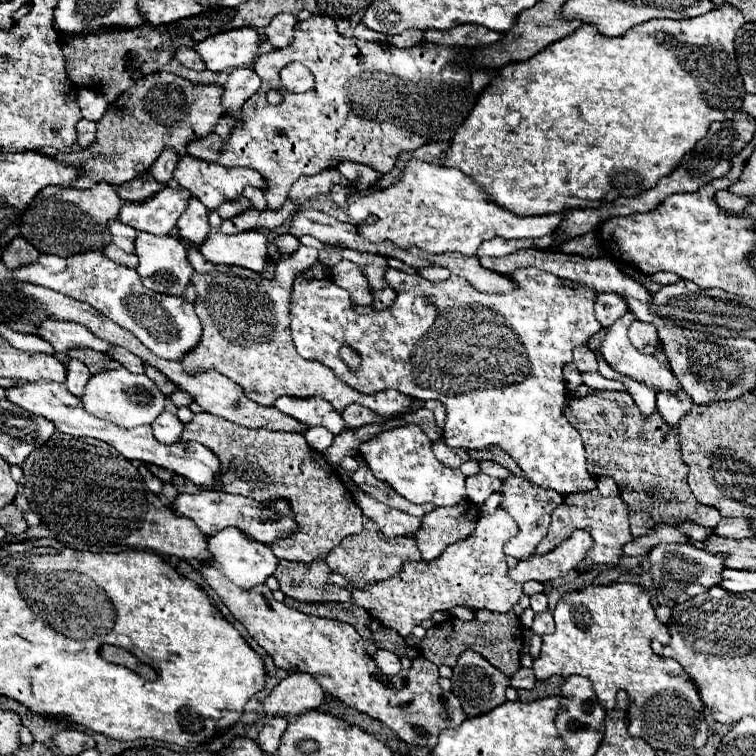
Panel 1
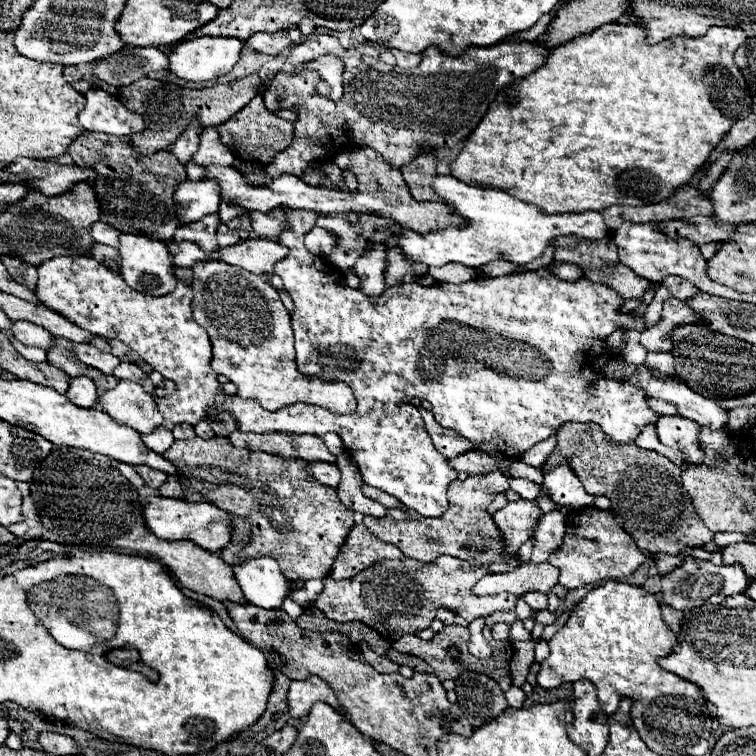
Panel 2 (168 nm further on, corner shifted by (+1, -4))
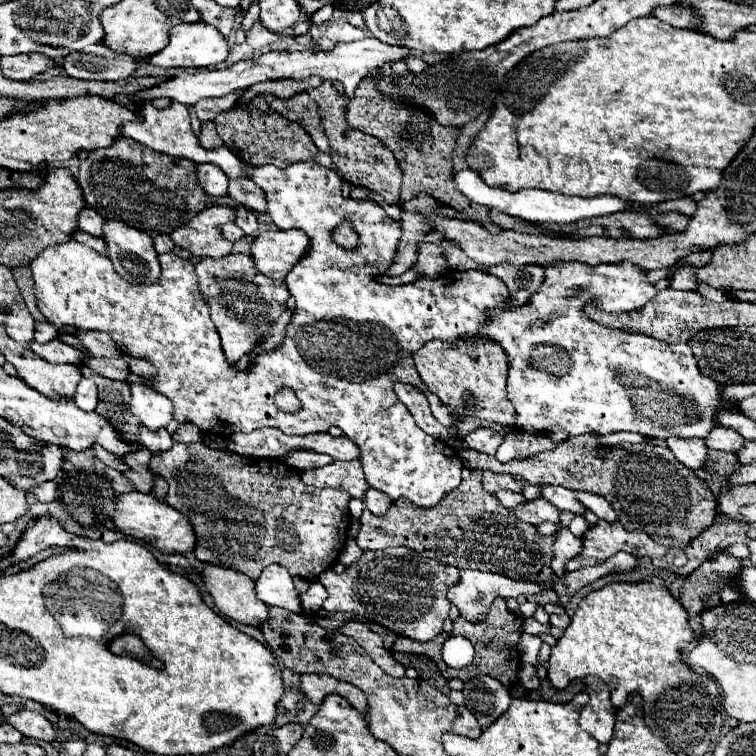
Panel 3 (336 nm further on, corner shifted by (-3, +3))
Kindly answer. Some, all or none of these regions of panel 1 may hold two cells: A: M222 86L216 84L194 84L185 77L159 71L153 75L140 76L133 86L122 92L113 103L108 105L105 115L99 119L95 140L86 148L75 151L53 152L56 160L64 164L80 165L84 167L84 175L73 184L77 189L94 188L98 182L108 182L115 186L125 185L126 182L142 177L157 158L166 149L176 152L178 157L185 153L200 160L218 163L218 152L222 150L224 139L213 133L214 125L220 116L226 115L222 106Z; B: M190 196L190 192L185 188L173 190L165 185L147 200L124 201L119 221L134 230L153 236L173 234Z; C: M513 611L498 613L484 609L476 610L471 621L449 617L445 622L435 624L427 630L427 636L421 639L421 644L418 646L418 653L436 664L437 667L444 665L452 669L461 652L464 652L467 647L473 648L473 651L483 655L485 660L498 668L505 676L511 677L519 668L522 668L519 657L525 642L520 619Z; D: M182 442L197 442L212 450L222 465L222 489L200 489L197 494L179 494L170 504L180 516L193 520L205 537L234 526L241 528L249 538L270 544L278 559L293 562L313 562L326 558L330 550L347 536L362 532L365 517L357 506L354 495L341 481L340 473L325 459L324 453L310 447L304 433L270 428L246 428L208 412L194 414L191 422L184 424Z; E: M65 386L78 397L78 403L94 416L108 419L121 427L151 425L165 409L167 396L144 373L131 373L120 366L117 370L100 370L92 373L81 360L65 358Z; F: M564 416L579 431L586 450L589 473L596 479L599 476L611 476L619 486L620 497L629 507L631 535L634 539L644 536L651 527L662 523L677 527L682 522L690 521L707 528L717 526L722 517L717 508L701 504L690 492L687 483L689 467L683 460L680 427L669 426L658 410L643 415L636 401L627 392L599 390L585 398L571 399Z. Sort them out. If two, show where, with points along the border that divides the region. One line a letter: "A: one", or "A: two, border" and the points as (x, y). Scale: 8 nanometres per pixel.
A: two, border (212, 133), (210, 132), (191, 140), (185, 146), (186, 152)
B: one
C: one
D: two, border (221, 490), (249, 495), (259, 501), (272, 498), (286, 501), (298, 529), (270, 545)
E: two, border (92, 373), (85, 385), (78, 397)
F: one

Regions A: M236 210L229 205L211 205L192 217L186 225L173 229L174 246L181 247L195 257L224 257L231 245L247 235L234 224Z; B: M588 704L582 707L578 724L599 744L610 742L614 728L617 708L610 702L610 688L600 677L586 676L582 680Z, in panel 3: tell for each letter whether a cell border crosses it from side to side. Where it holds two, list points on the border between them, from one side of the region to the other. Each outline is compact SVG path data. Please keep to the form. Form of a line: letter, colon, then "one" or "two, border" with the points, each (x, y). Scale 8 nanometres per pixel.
A: two, border (232, 222), (228, 221), (220, 228), (221, 234), (231, 244)
B: one

